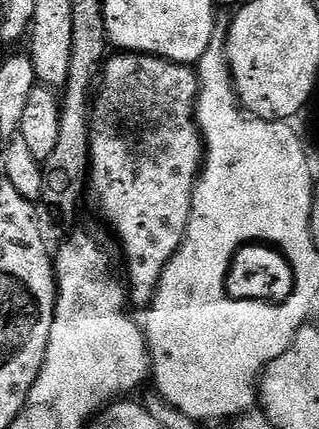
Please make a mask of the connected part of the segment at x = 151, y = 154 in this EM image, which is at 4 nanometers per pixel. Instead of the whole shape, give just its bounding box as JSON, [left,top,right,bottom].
[89,52,205,307]

